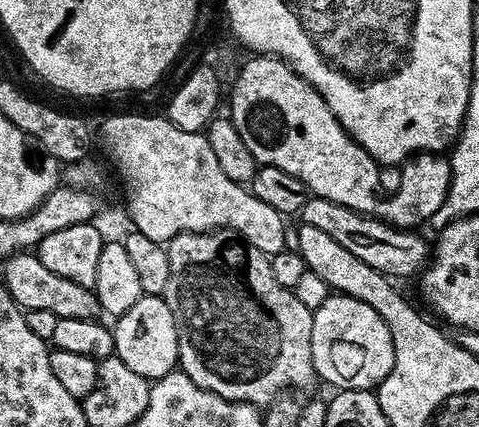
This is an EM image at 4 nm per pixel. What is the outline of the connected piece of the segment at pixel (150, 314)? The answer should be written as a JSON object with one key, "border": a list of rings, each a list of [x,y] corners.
{"border":[[[142,295],[139,303],[131,307],[123,316],[116,318],[112,326],[115,347],[113,352],[135,375],[143,375],[156,379],[174,372],[179,362],[179,339],[177,338],[177,324],[175,315],[171,315],[171,307],[166,303],[164,296],[151,297]]]}

